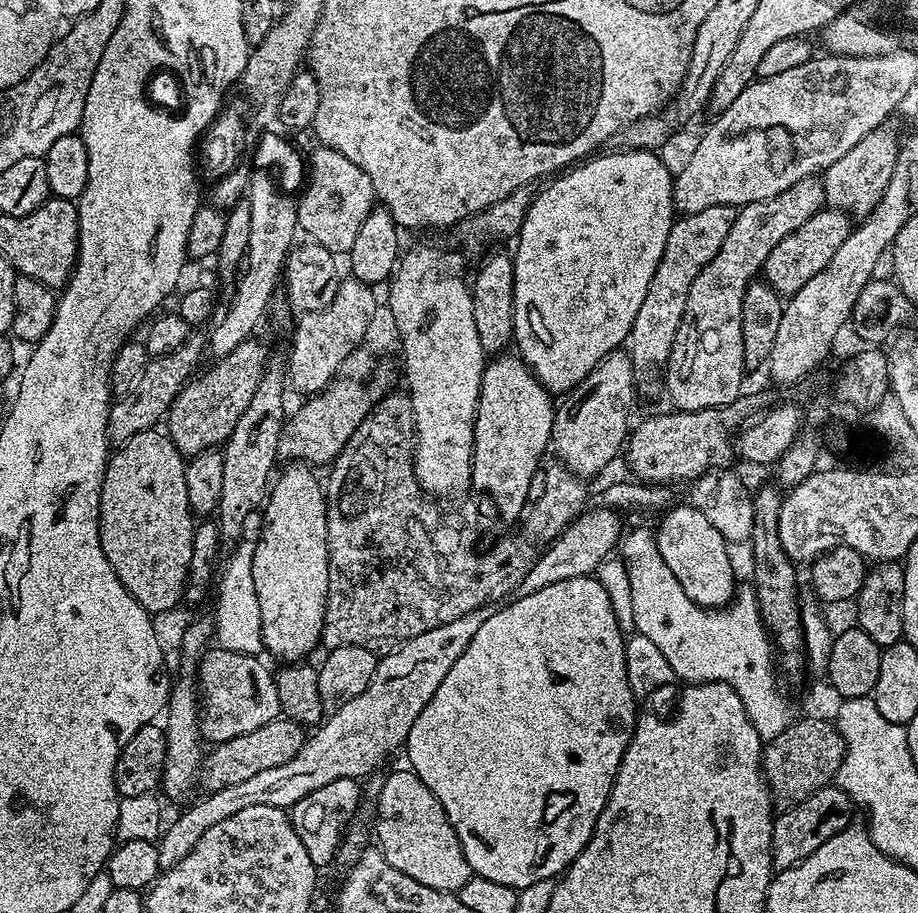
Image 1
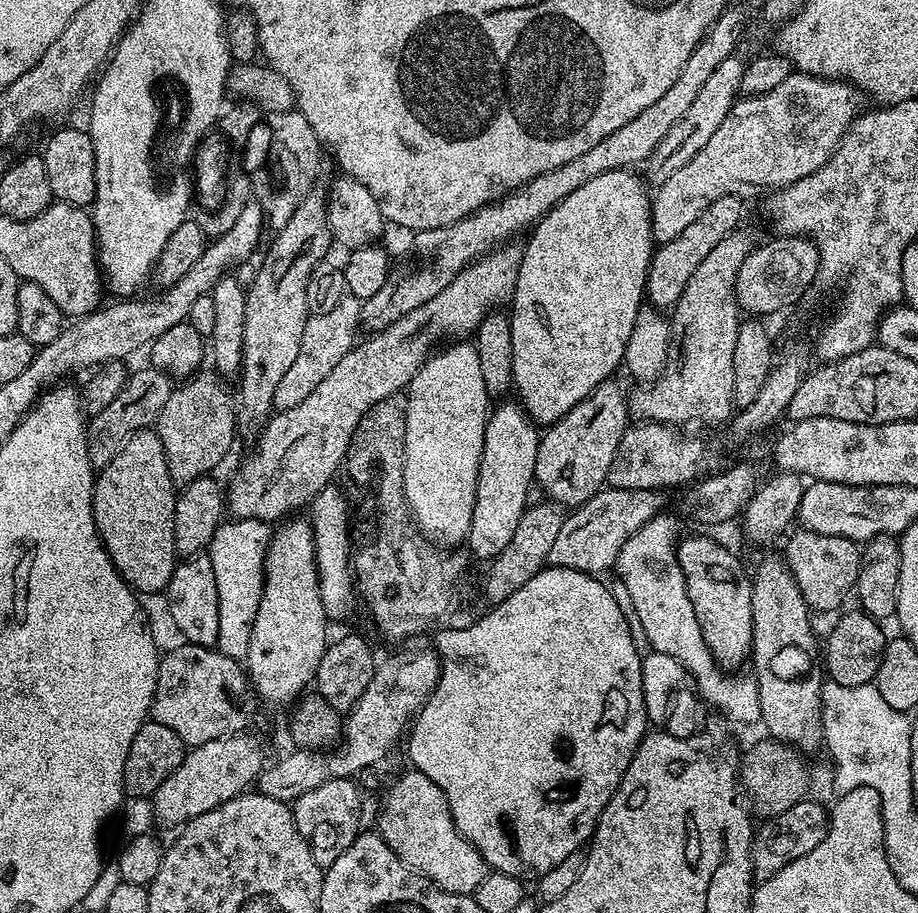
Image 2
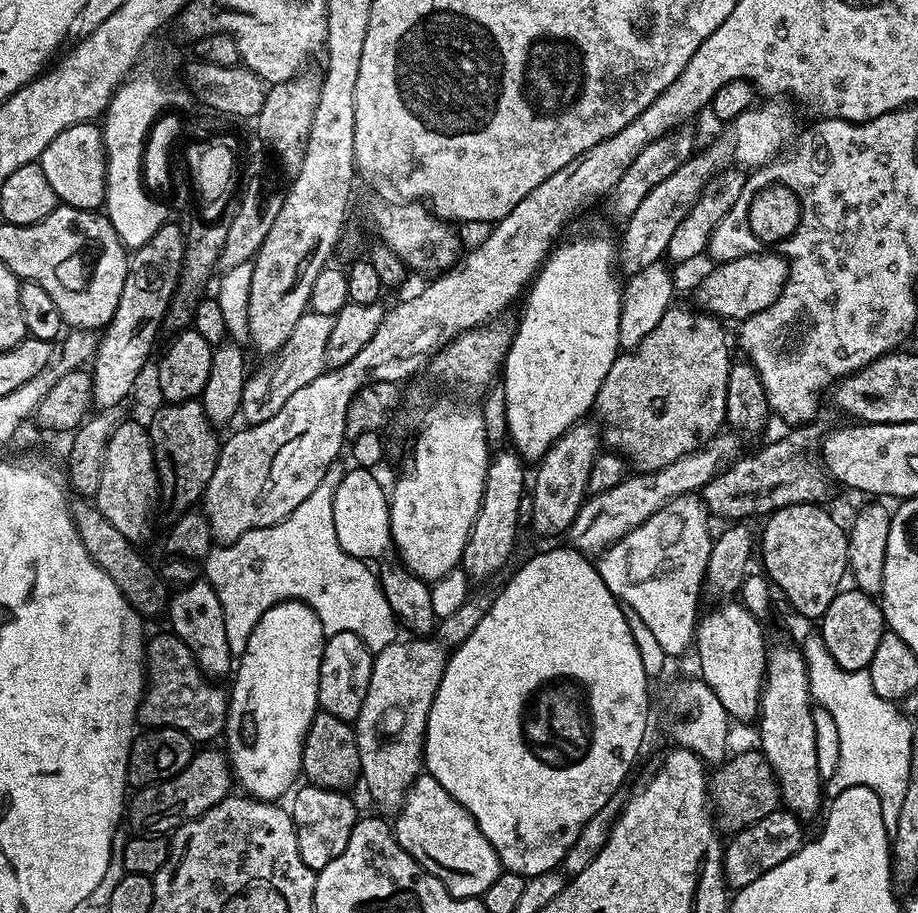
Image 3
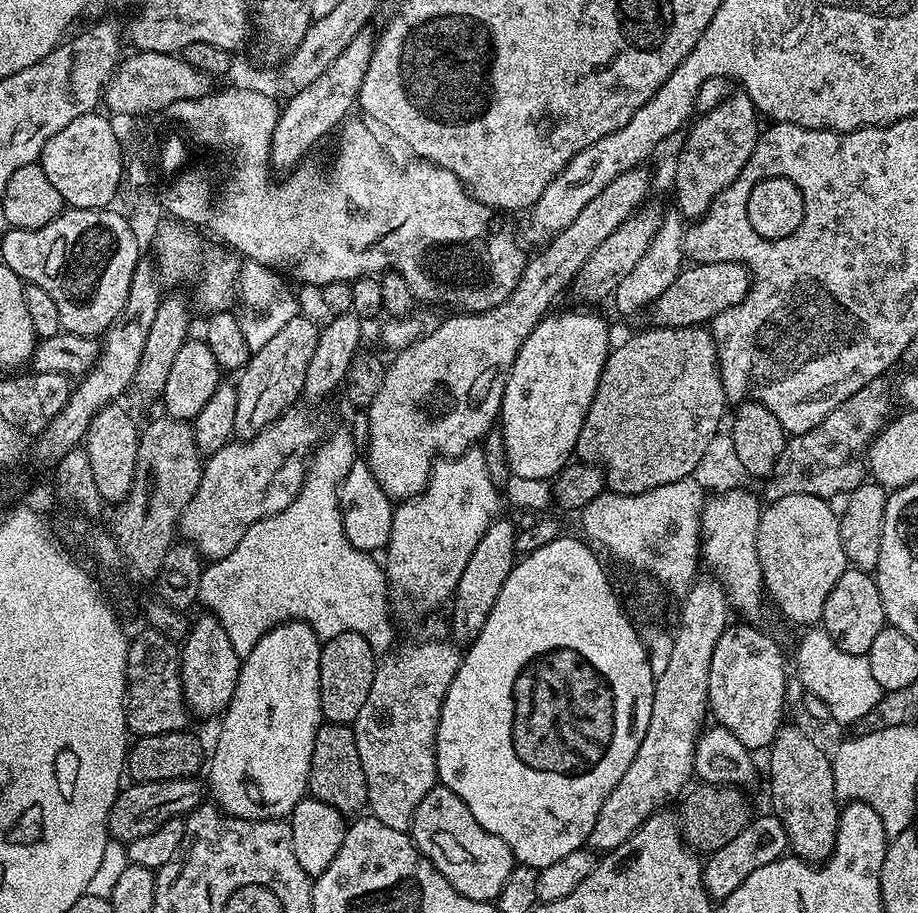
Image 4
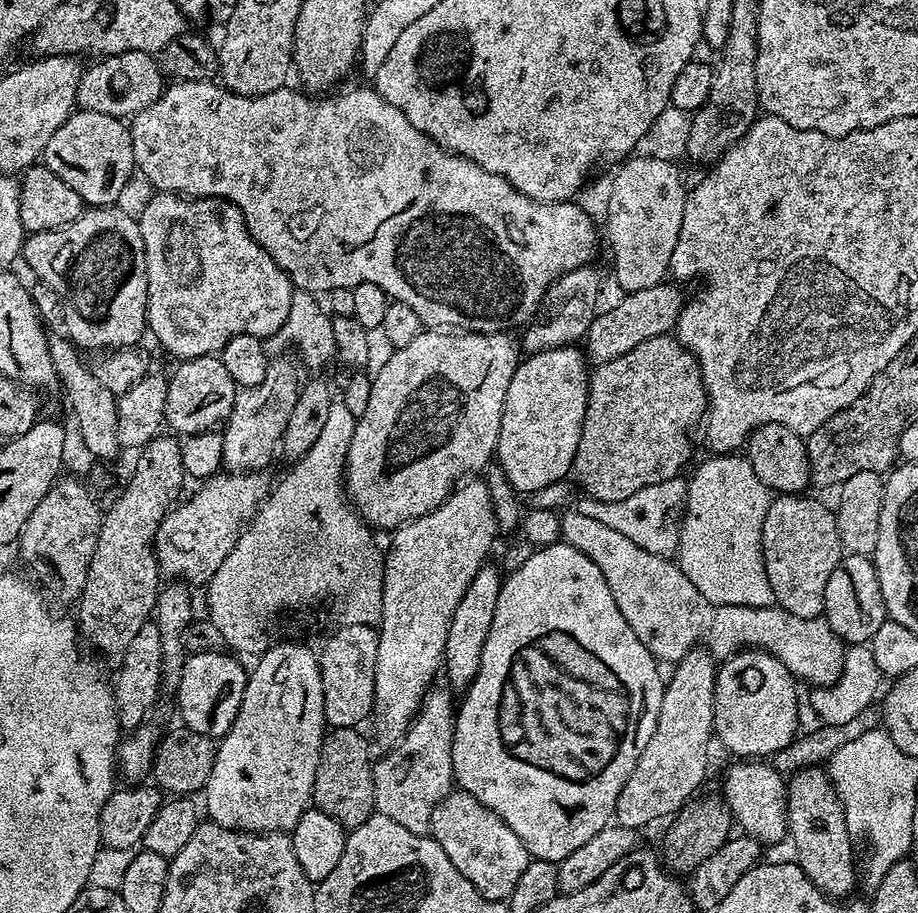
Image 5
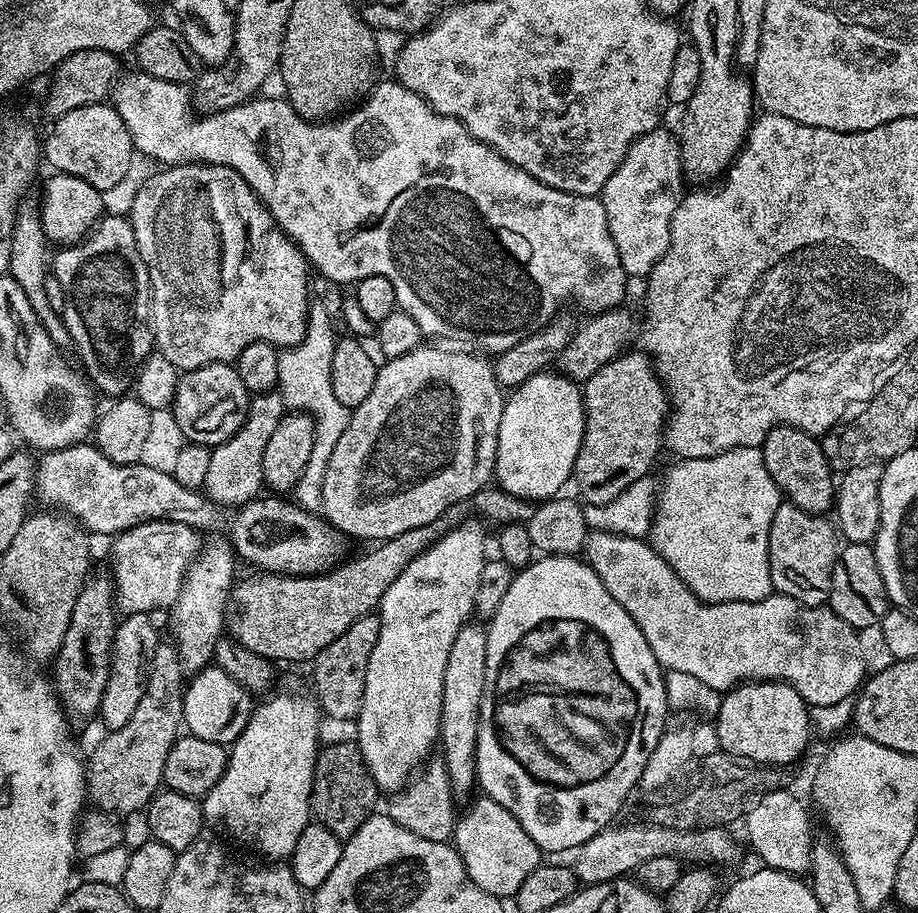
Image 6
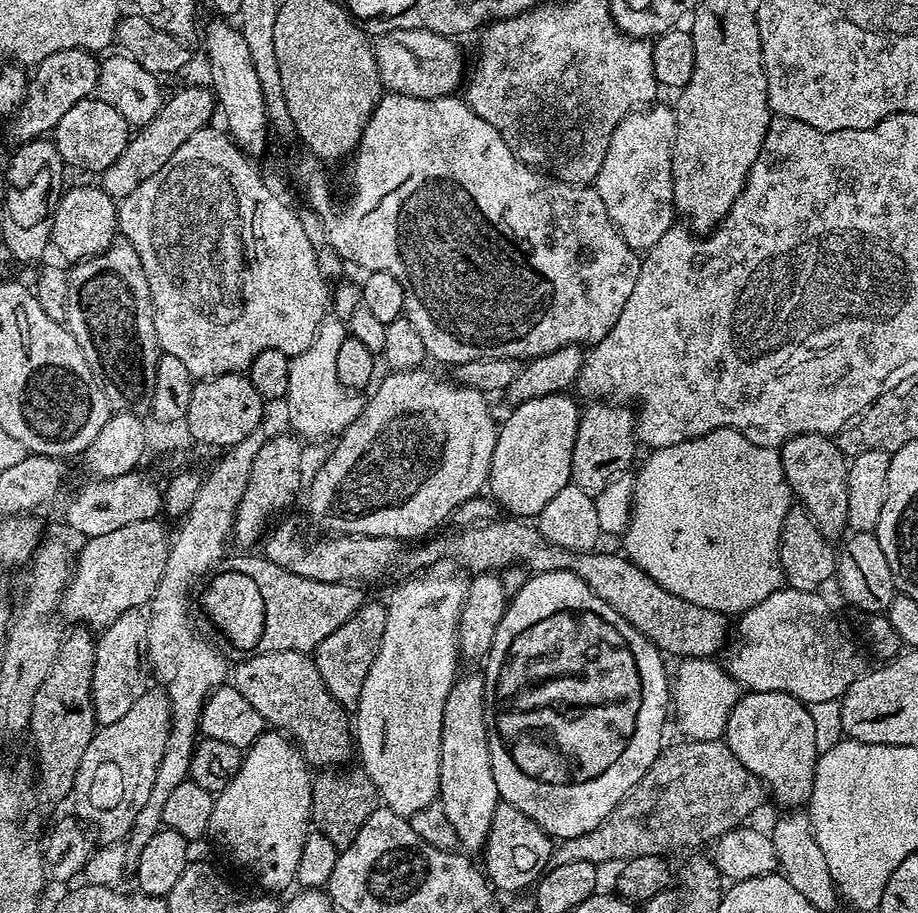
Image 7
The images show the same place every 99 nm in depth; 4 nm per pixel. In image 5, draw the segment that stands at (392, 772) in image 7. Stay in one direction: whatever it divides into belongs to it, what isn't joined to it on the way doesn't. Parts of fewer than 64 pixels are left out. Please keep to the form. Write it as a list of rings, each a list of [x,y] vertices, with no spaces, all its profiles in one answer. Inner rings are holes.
[[[472,478],[467,482],[461,483],[455,492],[451,492],[446,498],[446,502],[442,502],[442,506],[438,506],[430,514],[426,514],[422,518],[412,520],[408,524],[403,524],[401,528],[395,529],[391,533],[392,549],[387,549],[384,556],[384,593],[382,594],[382,618],[378,625],[378,662],[374,670],[374,690],[376,691],[376,703],[374,705],[374,721],[376,720],[376,728],[385,736],[386,739],[392,740],[388,742],[399,741],[411,724],[413,718],[420,710],[420,704],[424,700],[424,695],[428,689],[433,687],[432,680],[441,671],[444,662],[444,647],[446,646],[446,630],[450,630],[450,618],[454,618],[454,610],[458,610],[458,602],[462,602],[462,596],[466,594],[466,588],[470,586],[470,582],[474,582],[474,574],[478,574],[478,570],[483,568],[489,559],[488,551],[492,548],[492,543],[498,537],[498,529],[496,527],[496,519],[494,518],[494,510],[490,502],[490,494],[488,487],[484,484],[483,479]]]

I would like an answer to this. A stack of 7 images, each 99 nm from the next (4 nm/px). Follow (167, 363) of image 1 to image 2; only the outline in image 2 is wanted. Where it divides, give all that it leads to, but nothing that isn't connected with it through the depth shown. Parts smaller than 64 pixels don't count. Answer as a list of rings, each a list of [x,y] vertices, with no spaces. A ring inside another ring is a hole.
[[[145,366],[129,375],[124,388],[101,412],[95,413],[88,424],[88,457],[93,469],[104,468],[122,450],[125,442],[138,431],[148,430],[155,425],[162,406],[170,399],[174,387],[173,377],[158,368]]]

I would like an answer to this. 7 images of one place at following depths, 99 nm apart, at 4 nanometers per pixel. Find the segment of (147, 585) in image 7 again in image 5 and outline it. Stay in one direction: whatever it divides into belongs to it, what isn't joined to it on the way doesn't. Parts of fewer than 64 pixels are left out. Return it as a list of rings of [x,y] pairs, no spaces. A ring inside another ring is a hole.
[[[221,470],[214,476],[208,477],[199,485],[200,488],[188,501],[177,503],[171,512],[164,515],[164,521],[158,526],[154,537],[154,555],[160,571],[165,577],[176,582],[183,582],[189,586],[207,585],[214,574],[218,574],[218,566],[226,562],[226,554],[234,550],[242,529],[256,515],[261,500],[270,491],[270,480],[264,477],[263,471],[259,472],[229,472]]]

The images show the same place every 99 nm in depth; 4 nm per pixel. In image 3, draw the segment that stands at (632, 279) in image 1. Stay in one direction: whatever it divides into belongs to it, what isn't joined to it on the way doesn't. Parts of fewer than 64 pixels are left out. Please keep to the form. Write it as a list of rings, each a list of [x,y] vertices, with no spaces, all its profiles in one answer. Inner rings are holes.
[[[576,232],[567,236],[549,252],[527,289],[520,325],[515,325],[512,345],[502,365],[508,440],[514,451],[528,462],[540,461],[554,441],[583,421],[588,416],[587,412],[595,409],[598,390],[602,390],[602,382],[606,374],[610,374],[610,366],[614,366],[622,351],[618,330],[622,314],[622,280],[616,277],[617,241],[600,232]]]

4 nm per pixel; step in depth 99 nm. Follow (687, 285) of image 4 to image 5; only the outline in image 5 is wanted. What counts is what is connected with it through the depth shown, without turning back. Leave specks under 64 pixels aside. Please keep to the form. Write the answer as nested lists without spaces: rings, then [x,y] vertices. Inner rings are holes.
[[[672,282],[655,284],[650,286],[650,290],[638,290],[627,293],[617,302],[613,308],[601,311],[590,322],[590,330],[584,337],[582,344],[586,349],[586,356],[593,365],[614,362],[614,358],[622,358],[629,350],[634,350],[634,346],[639,346],[641,342],[646,342],[650,338],[667,336],[675,329],[680,311],[686,303],[686,296],[683,296]]]

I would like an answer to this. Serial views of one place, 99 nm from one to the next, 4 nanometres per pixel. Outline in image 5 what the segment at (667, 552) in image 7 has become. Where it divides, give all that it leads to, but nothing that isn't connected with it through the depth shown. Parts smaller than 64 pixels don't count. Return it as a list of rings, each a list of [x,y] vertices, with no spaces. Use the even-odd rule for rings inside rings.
[[[716,454],[708,459],[712,460],[688,480],[678,565],[712,604],[775,605],[762,558],[762,522],[766,522],[770,489],[754,474],[747,455]]]

